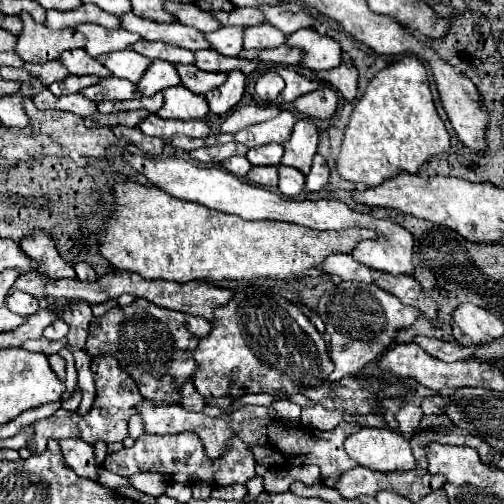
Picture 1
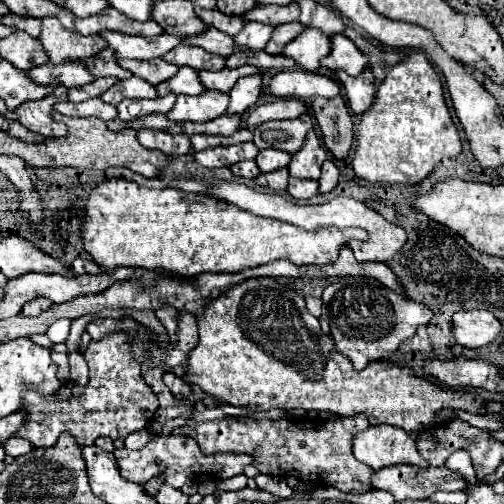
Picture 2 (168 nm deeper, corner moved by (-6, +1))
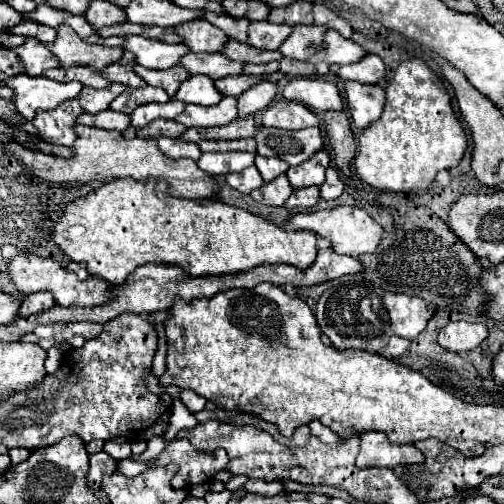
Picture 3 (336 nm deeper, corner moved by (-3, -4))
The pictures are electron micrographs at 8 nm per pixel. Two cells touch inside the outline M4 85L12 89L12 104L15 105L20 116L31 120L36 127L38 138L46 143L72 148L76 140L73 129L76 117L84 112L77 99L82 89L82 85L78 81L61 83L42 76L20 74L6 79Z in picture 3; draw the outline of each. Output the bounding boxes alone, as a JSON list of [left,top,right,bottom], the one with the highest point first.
[[4,74,82,120],[31,99,83,148]]

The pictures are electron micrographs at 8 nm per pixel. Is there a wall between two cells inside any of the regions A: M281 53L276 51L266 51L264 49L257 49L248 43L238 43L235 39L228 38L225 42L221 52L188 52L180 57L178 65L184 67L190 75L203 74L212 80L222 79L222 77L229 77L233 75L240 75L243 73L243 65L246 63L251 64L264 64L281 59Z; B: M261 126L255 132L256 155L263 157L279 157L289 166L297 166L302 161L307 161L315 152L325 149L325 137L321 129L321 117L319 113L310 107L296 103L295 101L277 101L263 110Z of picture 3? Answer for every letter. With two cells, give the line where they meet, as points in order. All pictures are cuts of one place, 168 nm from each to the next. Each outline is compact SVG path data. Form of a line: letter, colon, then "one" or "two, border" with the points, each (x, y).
A: two, border (219, 52), (228, 58), (244, 63)
B: two, border (261, 126), (283, 129), (297, 129), (306, 126), (320, 127)

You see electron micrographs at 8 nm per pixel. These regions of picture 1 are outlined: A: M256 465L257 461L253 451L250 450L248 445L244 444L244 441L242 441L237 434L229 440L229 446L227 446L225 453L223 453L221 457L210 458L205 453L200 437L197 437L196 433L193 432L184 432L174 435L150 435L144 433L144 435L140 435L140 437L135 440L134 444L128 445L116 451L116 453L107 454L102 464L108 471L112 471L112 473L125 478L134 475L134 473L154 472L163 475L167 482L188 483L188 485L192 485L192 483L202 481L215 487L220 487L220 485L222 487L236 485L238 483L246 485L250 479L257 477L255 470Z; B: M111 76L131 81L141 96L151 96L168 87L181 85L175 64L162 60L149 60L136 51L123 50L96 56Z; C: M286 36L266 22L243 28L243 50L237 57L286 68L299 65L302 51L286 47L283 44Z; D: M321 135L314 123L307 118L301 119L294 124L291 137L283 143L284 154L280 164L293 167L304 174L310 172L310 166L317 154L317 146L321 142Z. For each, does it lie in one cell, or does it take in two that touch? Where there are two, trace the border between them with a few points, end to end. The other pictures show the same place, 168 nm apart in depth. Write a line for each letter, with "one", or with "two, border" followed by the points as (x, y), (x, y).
A: one
B: two, border (152, 60), (144, 72), (135, 83)
C: two, border (283, 44), (273, 48), (243, 50)
D: one

